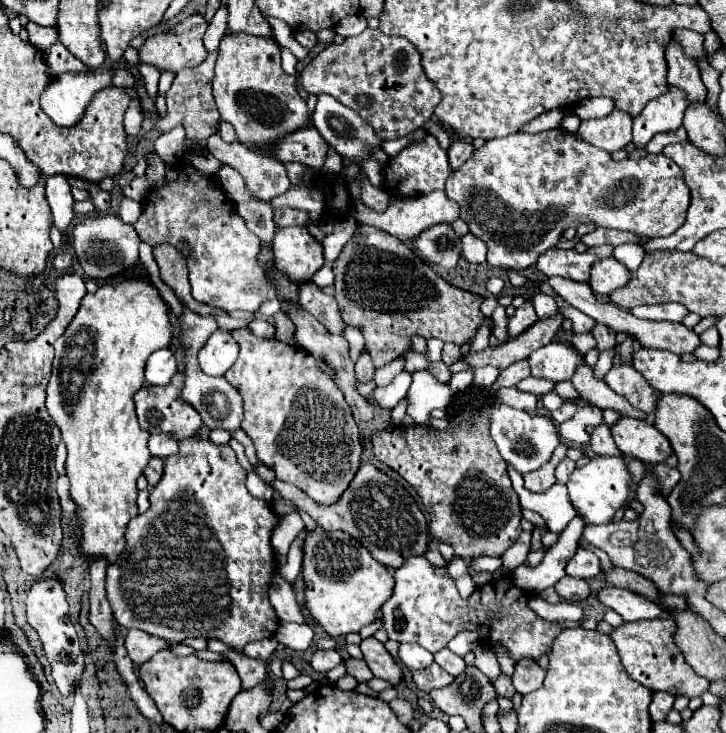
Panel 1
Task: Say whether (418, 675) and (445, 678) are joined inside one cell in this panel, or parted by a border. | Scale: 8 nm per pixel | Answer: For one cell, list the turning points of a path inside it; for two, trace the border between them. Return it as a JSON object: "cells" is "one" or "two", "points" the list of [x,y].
{"cells":"one","points":[[419,676]]}

